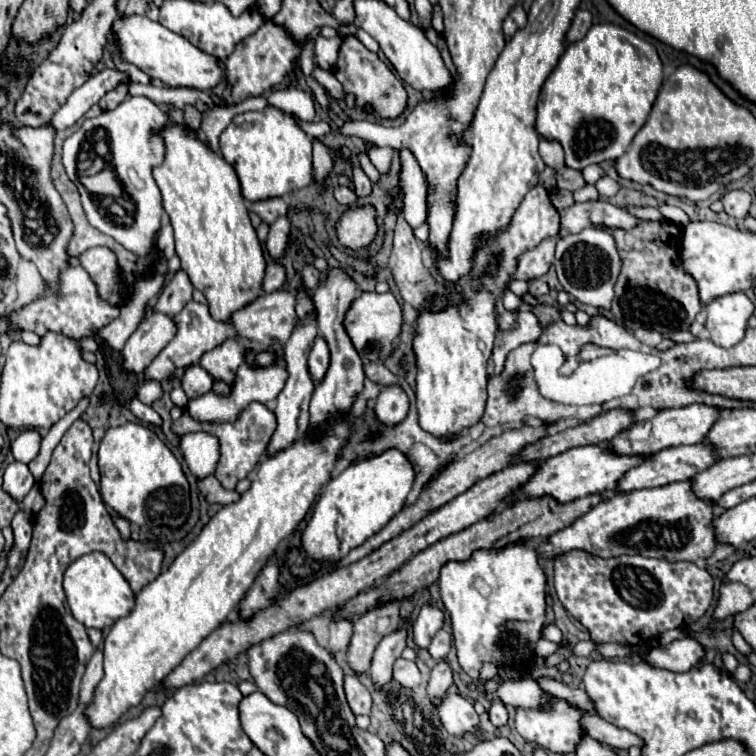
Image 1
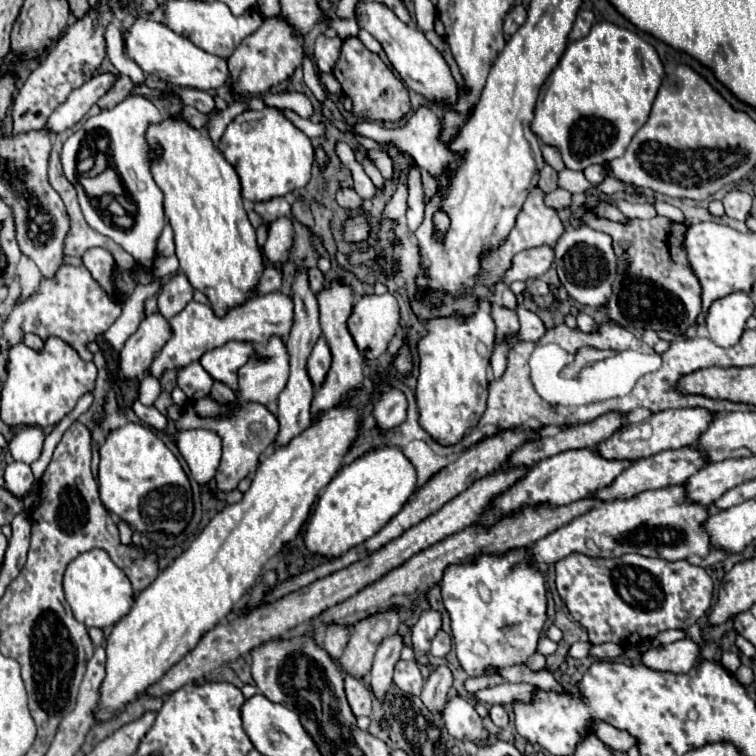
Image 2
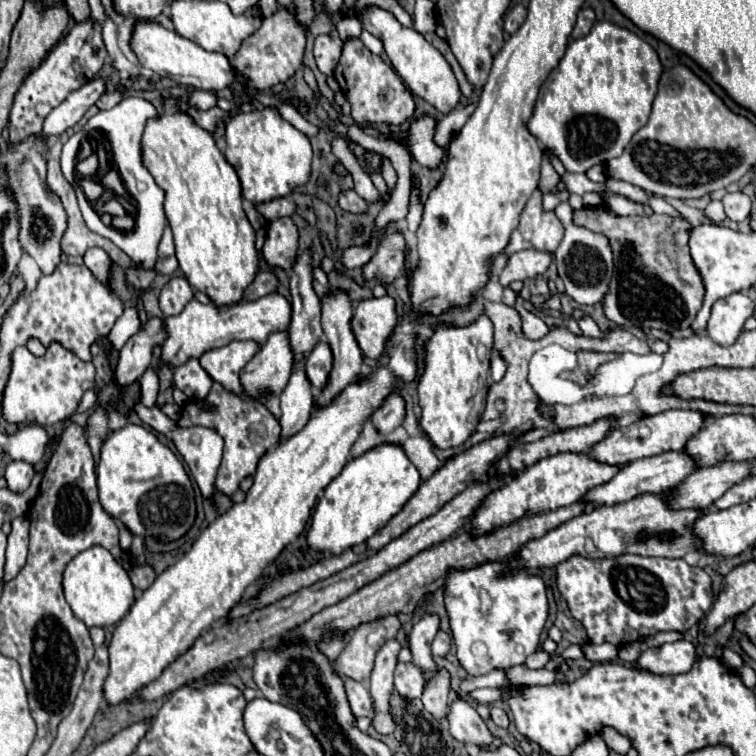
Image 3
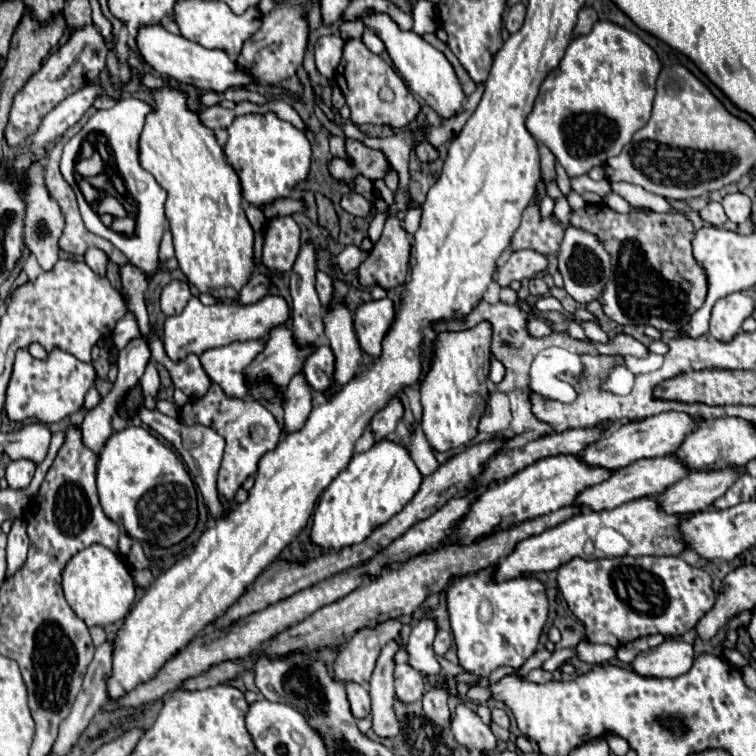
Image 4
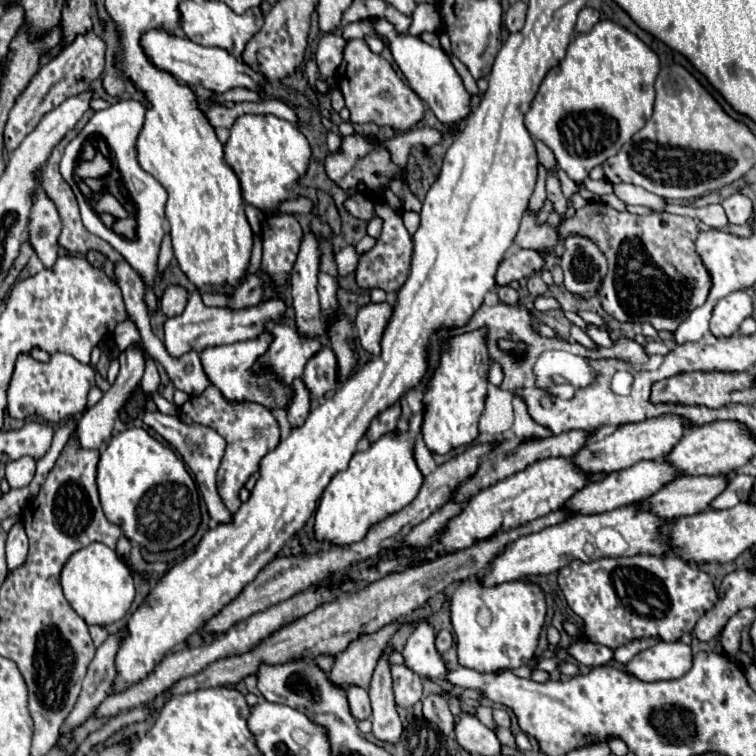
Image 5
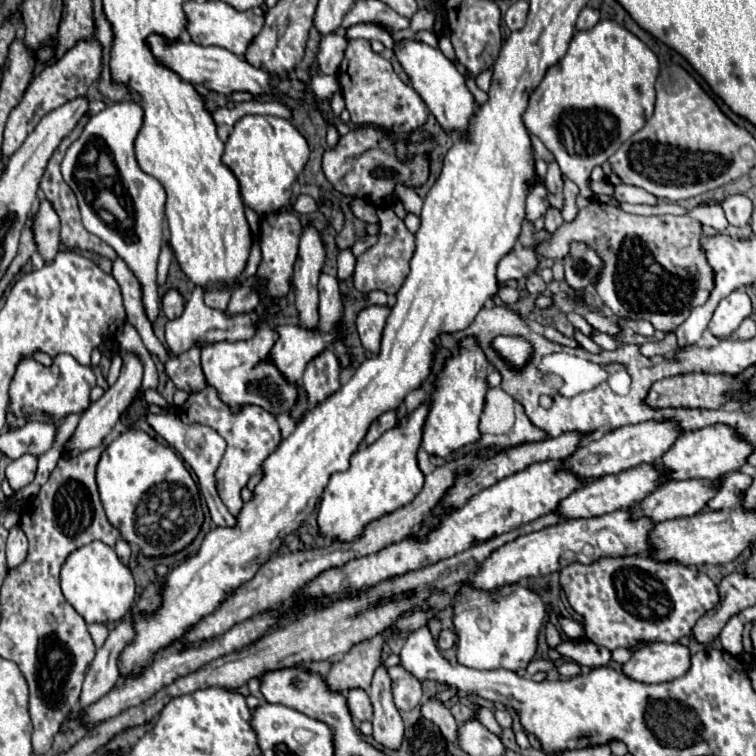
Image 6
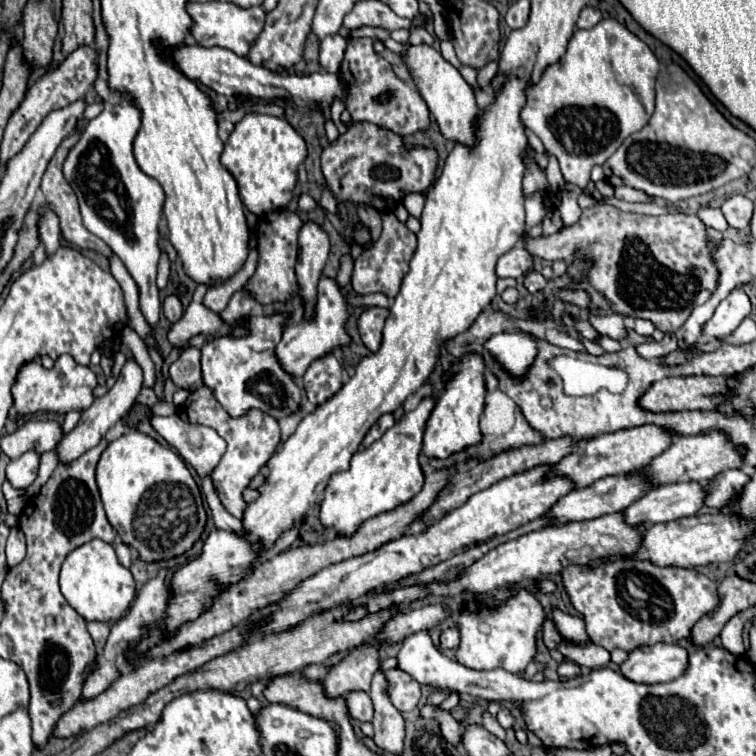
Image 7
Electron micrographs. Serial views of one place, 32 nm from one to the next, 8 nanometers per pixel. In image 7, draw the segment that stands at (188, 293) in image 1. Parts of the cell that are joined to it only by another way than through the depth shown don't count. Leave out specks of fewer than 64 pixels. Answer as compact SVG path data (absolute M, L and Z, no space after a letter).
M176 294L166 296L162 304L164 304L164 314L166 314L166 318L170 322L176 322L182 316L182 312L184 312L184 306L182 306L182 302L180 302L180 298Z

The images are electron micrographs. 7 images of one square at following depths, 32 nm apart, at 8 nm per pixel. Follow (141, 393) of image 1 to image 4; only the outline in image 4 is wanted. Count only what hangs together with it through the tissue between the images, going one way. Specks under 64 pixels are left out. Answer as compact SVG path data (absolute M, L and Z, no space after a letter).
M154 364L146 366L144 376L140 378L140 386L142 386L142 394L144 394L144 406L146 408L156 408L156 394L158 394L158 386L160 386L160 378L156 372Z

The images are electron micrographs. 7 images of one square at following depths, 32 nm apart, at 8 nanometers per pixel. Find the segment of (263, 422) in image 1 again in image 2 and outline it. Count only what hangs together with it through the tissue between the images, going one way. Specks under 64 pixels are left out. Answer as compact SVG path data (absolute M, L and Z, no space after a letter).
M250 402L246 406L240 406L234 416L230 418L222 418L222 420L202 420L194 414L194 410L190 406L184 408L182 416L174 422L174 428L176 430L196 430L196 428L204 428L204 430L210 430L210 432L216 432L220 438L222 438L222 460L220 460L220 466L216 470L216 482L218 482L218 488L228 492L228 490L234 490L238 486L238 482L242 478L246 478L252 470L256 470L258 466L258 460L260 460L260 454L264 450L268 450L276 438L276 432L278 432L278 420L276 416L262 404L256 404L256 402Z

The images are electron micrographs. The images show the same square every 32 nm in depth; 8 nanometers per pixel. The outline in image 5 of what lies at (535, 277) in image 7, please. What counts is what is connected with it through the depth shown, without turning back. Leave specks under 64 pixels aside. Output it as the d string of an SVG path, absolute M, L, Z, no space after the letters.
M534 274L532 278L528 278L528 290L530 290L532 296L540 296L540 294L546 294L548 292L548 286L540 278L540 274Z

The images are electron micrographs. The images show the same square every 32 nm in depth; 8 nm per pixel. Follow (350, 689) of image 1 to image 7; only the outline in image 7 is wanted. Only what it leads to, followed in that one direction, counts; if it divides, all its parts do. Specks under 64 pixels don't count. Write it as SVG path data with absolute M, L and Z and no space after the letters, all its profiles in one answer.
M350 692L346 696L346 704L348 704L348 712L354 720L360 722L370 722L374 708L372 708L372 700L366 692Z

